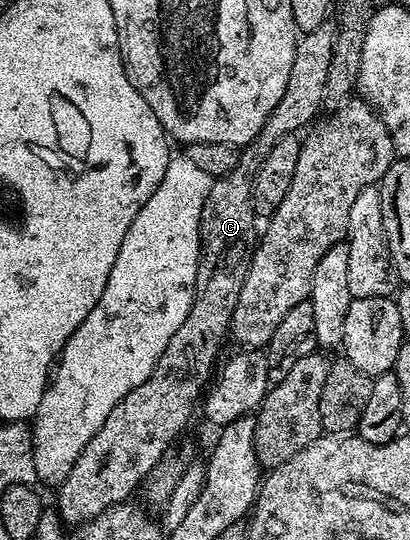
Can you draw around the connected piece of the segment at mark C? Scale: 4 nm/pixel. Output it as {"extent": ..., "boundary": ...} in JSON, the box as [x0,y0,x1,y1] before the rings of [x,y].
{"extent":[55,21,336,524],"boundary":[[[332,21],[318,25],[318,29],[313,31],[303,32],[297,38],[294,65],[290,65],[290,81],[286,85],[286,93],[282,93],[282,101],[278,101],[251,143],[241,150],[238,165],[234,165],[228,175],[213,178],[210,193],[206,193],[206,205],[202,205],[200,260],[196,296],[190,313],[186,321],[178,325],[178,333],[170,337],[150,377],[110,409],[110,417],[106,417],[106,421],[102,421],[102,429],[90,437],[78,461],[74,461],[70,477],[60,484],[60,496],[55,506],[65,524],[88,523],[106,509],[131,500],[132,490],[143,484],[150,469],[154,469],[166,449],[173,447],[181,438],[179,435],[183,433],[184,426],[191,421],[192,410],[195,407],[197,410],[213,378],[216,354],[224,343],[224,335],[226,339],[229,334],[234,305],[238,305],[238,293],[242,293],[242,285],[256,251],[258,212],[252,204],[254,177],[278,141],[299,132],[299,127],[307,128],[321,114],[324,95],[329,94],[330,57],[334,57],[335,40],[336,25]]]}

